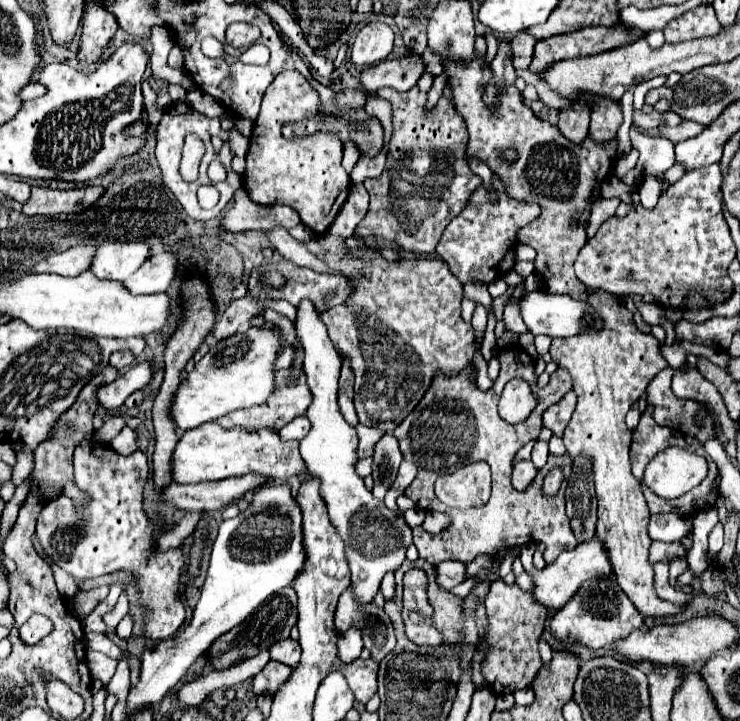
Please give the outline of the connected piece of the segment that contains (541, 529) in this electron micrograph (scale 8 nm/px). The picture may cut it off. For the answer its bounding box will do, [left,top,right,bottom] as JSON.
[394,344,576,564]

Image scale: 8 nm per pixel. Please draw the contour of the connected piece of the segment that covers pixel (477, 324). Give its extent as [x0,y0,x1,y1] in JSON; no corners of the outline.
[472,304,486,344]

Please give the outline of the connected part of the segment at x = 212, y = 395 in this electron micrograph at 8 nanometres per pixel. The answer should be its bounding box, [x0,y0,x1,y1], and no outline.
[172,324,282,430]

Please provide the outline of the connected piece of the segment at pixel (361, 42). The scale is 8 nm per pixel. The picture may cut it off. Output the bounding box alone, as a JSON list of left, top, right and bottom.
[351,22,394,66]

